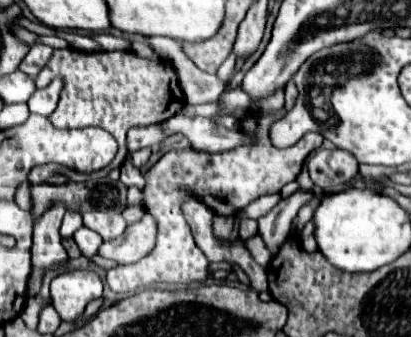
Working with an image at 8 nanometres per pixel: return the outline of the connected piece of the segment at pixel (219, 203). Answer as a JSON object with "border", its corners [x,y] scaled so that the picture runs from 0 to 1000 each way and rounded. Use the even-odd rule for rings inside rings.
{"border":[[[611,341],[586,365],[586,383],[601,389],[601,395],[630,395],[630,430],[620,430],[611,442],[567,442],[567,448],[547,448],[547,454],[494,454],[489,448],[489,472],[474,472],[470,436],[416,442],[353,513],[358,549],[348,561],[348,620],[353,620],[353,632],[372,638],[372,650],[382,656],[382,721],[377,721],[372,745],[358,751],[343,774],[314,786],[314,792],[275,792],[275,798],[260,804],[255,834],[270,852],[270,864],[280,864],[280,869],[328,869],[328,858],[343,864],[343,858],[367,852],[372,840],[440,840],[440,846],[499,840],[499,828],[509,822],[509,774],[504,774],[499,751],[470,715],[470,694],[462,674],[455,671],[455,656],[450,656],[450,638],[445,638],[445,620],[440,620],[450,591],[470,585],[470,591],[499,602],[533,644],[577,644],[625,585],[679,573],[693,543],[718,537],[742,472],[747,472],[747,460],[762,454],[766,442],[776,442],[781,424],[786,424],[786,404],[779,395],[752,392],[713,436],[674,442],[655,412],[655,353],[620,353],[620,347],[611,353]]]}

